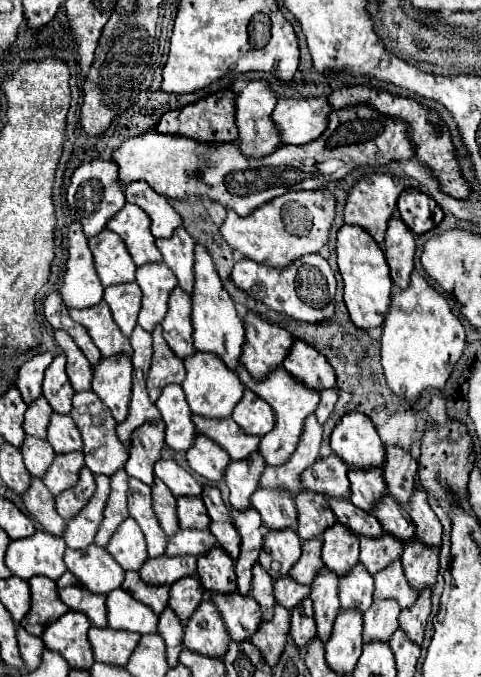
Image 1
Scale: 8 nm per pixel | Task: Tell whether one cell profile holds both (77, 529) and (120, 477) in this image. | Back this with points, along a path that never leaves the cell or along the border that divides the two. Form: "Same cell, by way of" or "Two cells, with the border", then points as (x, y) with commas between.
Two cells, with the border (94, 544), (96, 533), (98, 533), (100, 525), (104, 520), (104, 509), (106, 508), (106, 503), (109, 499), (109, 488), (111, 488), (110, 478)

